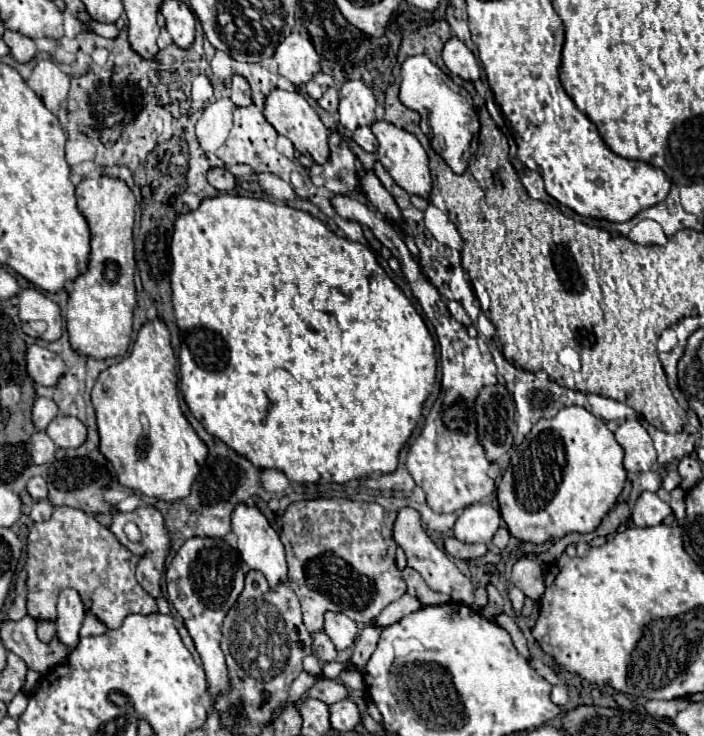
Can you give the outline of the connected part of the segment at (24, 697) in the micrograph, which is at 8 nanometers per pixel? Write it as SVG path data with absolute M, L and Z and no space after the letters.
M21 691L21 693L15 695L15 699L9 703L9 715L11 715L13 719L19 719L19 717L23 715L23 711L27 709L27 703L29 703L29 695Z

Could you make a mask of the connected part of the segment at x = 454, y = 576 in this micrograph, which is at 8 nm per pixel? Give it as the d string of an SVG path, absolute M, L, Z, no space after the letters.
M403 507L399 509L397 513L397 519L395 519L395 527L393 527L393 535L395 535L395 541L397 545L405 551L407 555L407 565L415 571L419 571L423 575L423 579L427 581L427 585L433 589L433 591L439 591L439 593L445 593L449 595L453 601L457 603L467 603L471 605L475 601L473 593L475 593L475 587L473 583L455 567L455 563L445 555L445 551L441 551L433 541L431 537L425 533L425 529L421 527L421 515L417 509L413 507Z

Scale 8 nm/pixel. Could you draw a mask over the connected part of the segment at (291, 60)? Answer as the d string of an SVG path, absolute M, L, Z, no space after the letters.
M293 31L275 49L273 59L279 65L279 75L287 77L293 85L303 87L315 73L321 71L319 55L311 43L311 38Z

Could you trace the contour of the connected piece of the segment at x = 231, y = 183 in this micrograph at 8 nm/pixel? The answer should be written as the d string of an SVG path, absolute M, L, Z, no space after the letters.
M211 167L209 171L207 171L207 179L209 179L209 183L215 187L215 189L219 189L219 191L233 191L235 189L235 177L229 173L229 169L225 169L225 167Z

